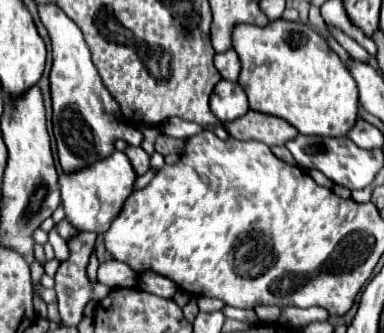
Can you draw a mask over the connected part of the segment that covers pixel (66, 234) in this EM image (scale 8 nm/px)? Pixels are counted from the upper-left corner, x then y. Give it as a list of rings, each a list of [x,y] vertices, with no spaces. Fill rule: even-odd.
[[[63,218],[61,222],[57,222],[57,224],[55,224],[55,230],[57,230],[57,232],[59,232],[59,236],[61,236],[63,240],[67,240],[67,242],[79,234],[79,230],[71,228],[71,224],[69,224],[65,218]]]

